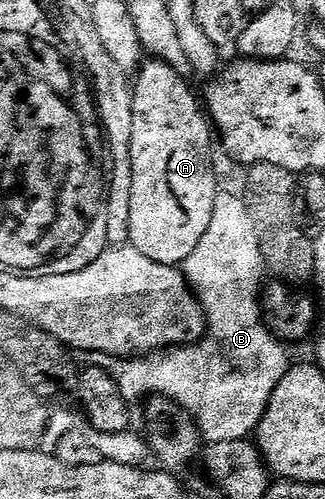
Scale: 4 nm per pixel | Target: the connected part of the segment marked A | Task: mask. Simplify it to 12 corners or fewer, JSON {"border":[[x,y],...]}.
{"border":[[189,81],[132,96],[129,245],[177,267],[220,195]]}

